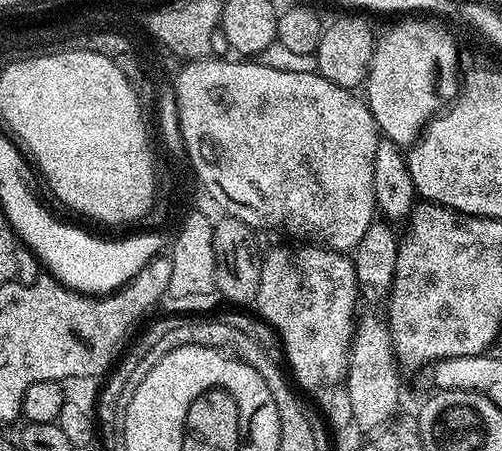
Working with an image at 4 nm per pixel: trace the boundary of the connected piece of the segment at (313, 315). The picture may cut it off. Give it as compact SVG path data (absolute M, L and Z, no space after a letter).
M295 244L295 247L279 246L262 255L261 278L257 284L254 309L259 309L260 316L279 333L283 350L287 353L287 362L291 365L290 373L293 378L295 373L294 381L299 381L307 390L327 386L346 375L347 353L351 350L351 337L355 335L355 302L357 306L359 301L355 264L346 253L314 244Z

